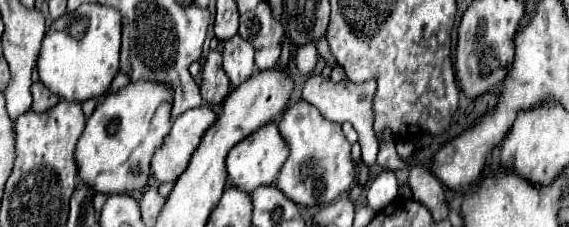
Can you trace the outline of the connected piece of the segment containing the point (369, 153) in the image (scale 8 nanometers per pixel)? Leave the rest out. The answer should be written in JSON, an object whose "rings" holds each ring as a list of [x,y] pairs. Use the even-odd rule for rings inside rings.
{"rings":[[[310,73],[304,89],[302,89],[302,99],[314,105],[322,117],[328,117],[332,123],[352,123],[356,133],[358,133],[358,143],[362,147],[362,161],[366,167],[372,167],[376,163],[378,155],[378,139],[374,131],[374,93],[376,93],[376,81],[366,81],[366,83],[332,83],[330,79],[322,77],[322,73]]]}

